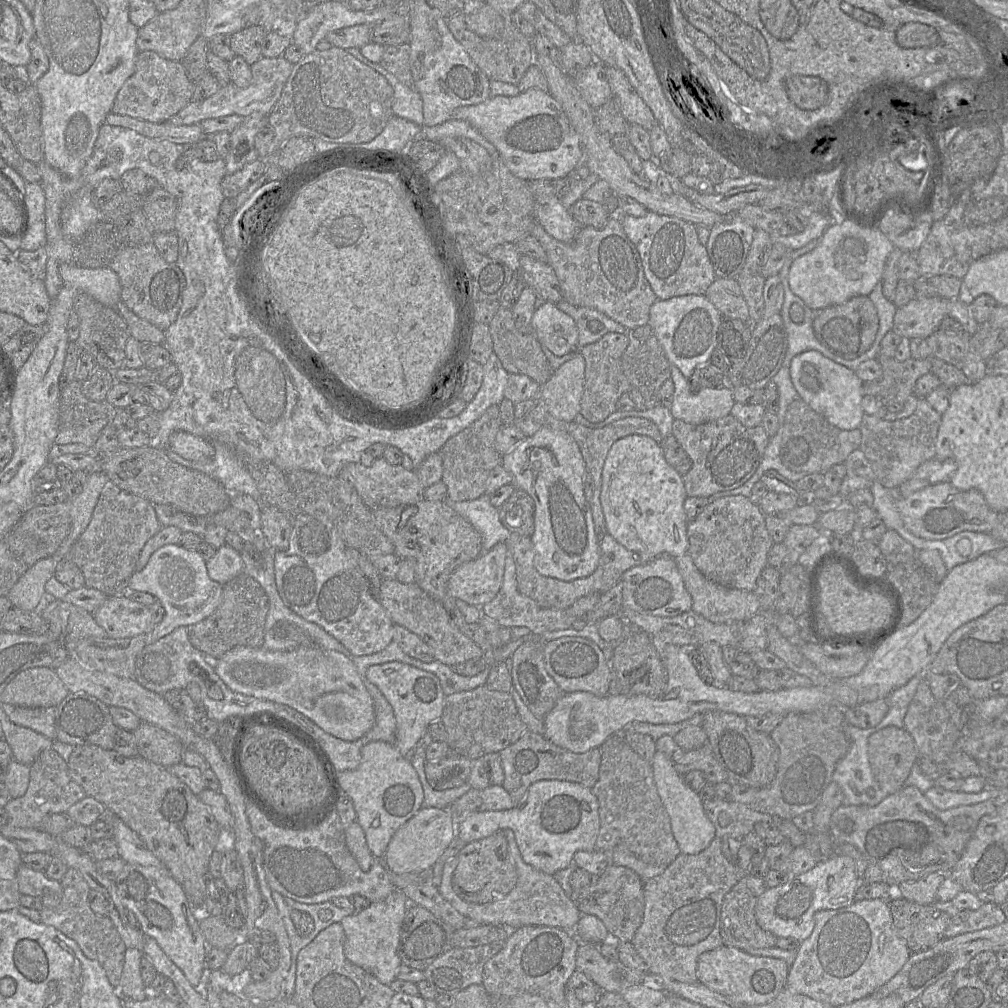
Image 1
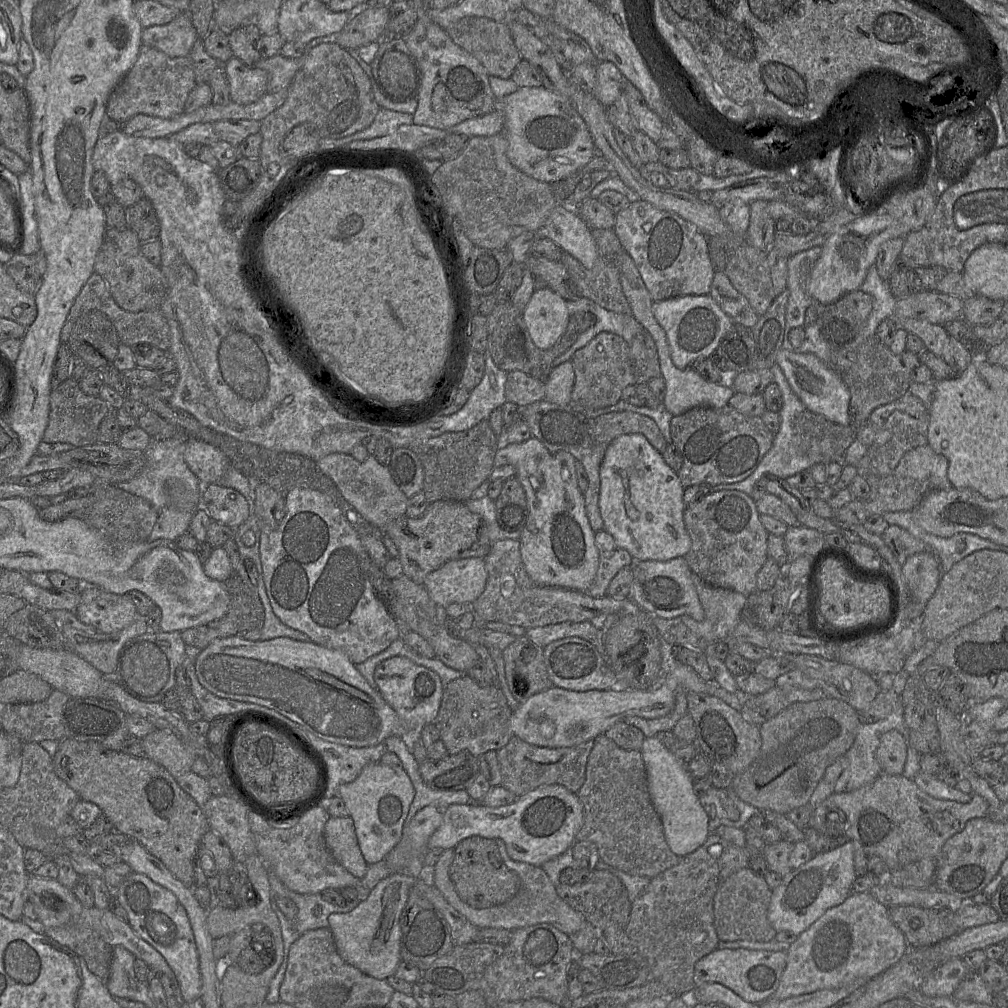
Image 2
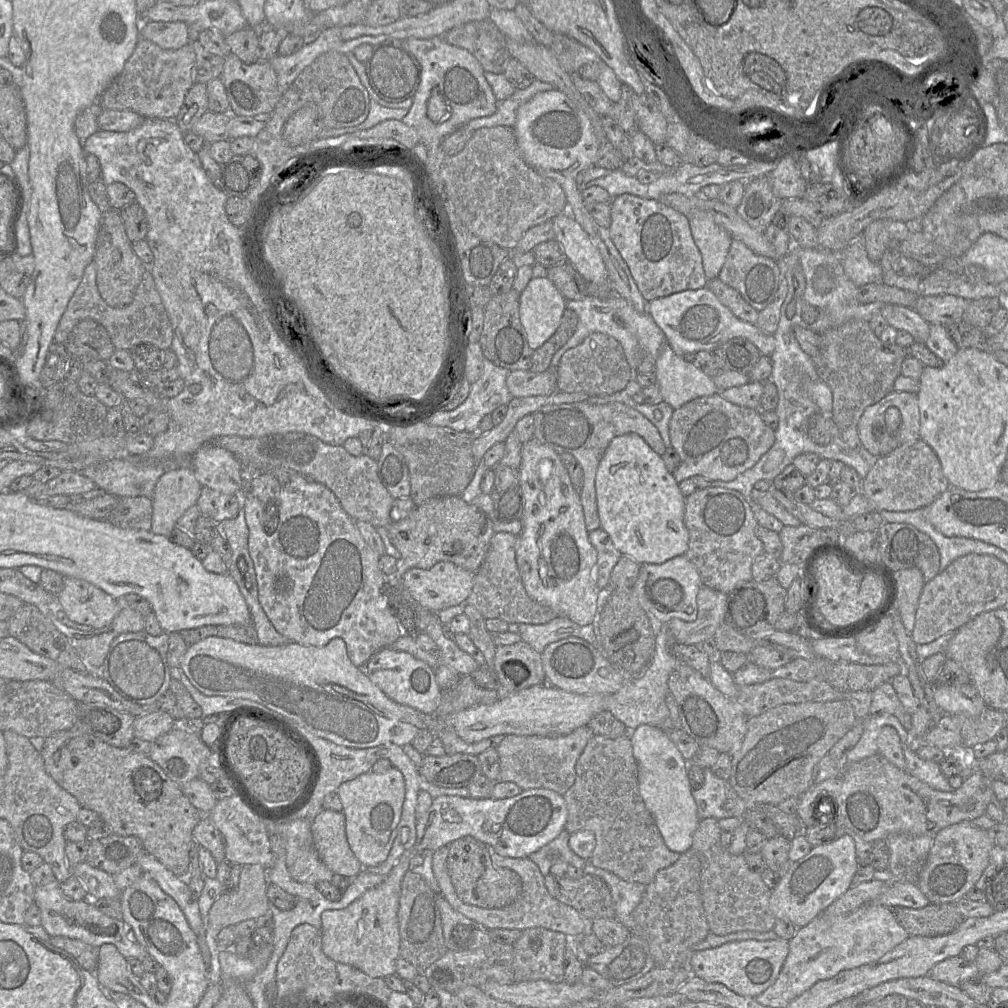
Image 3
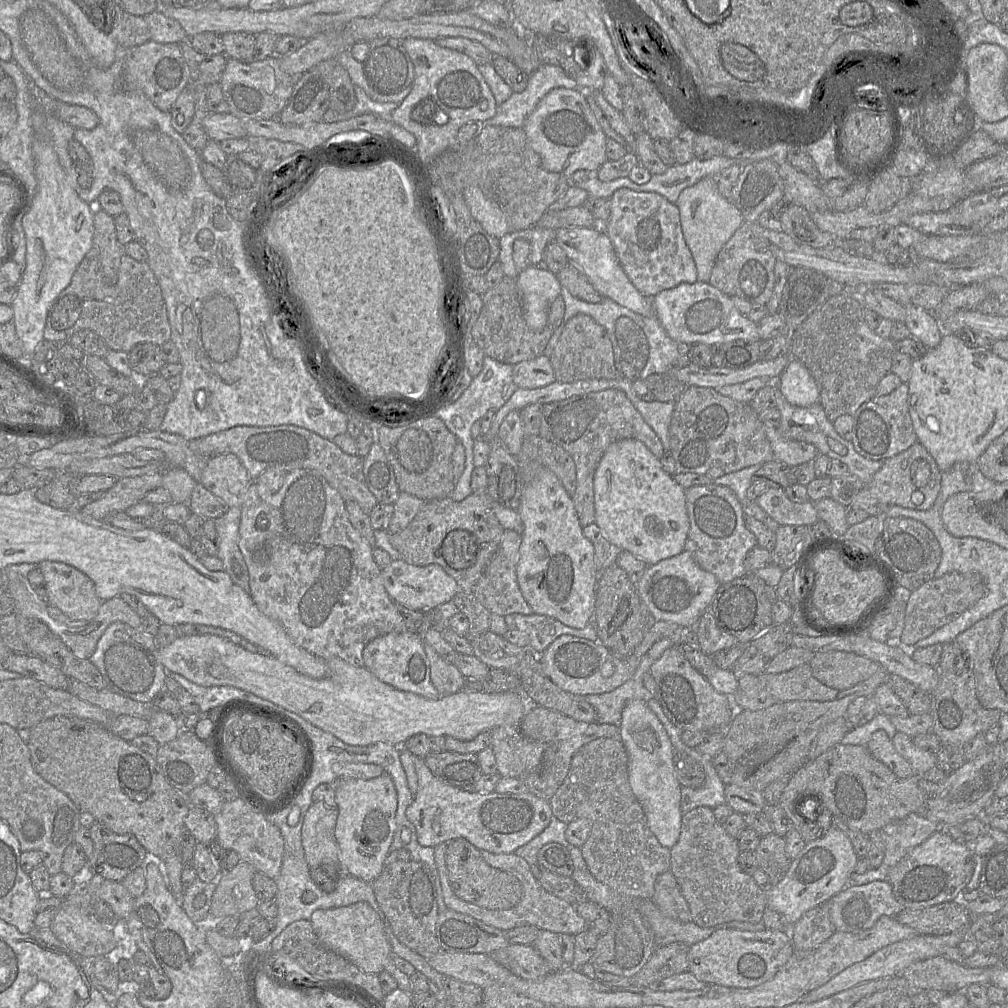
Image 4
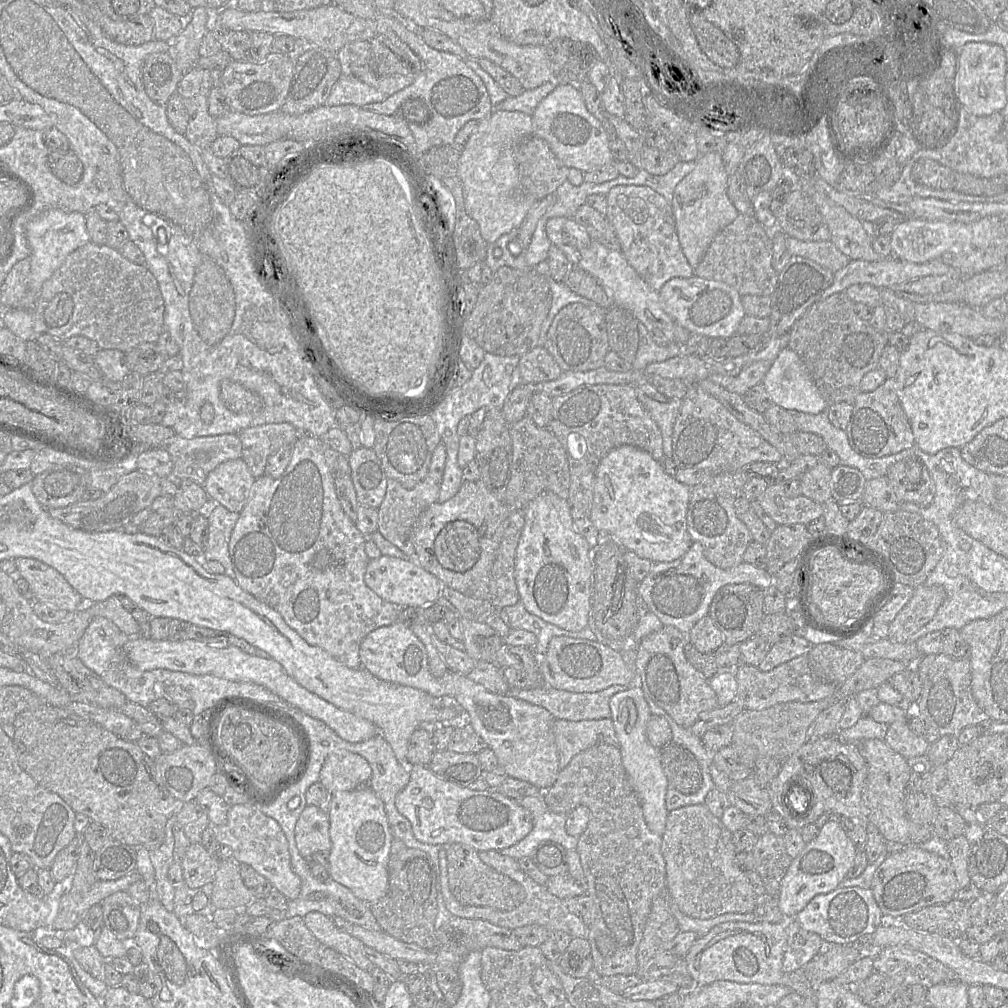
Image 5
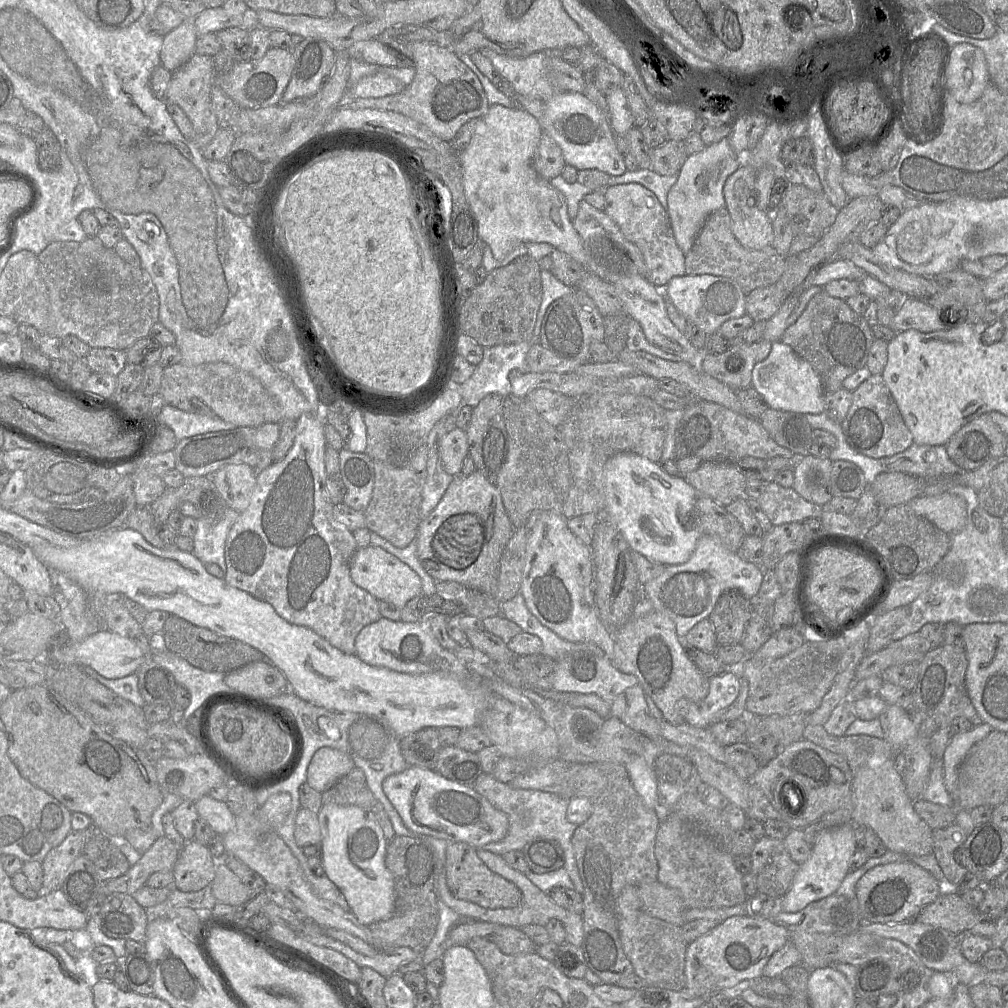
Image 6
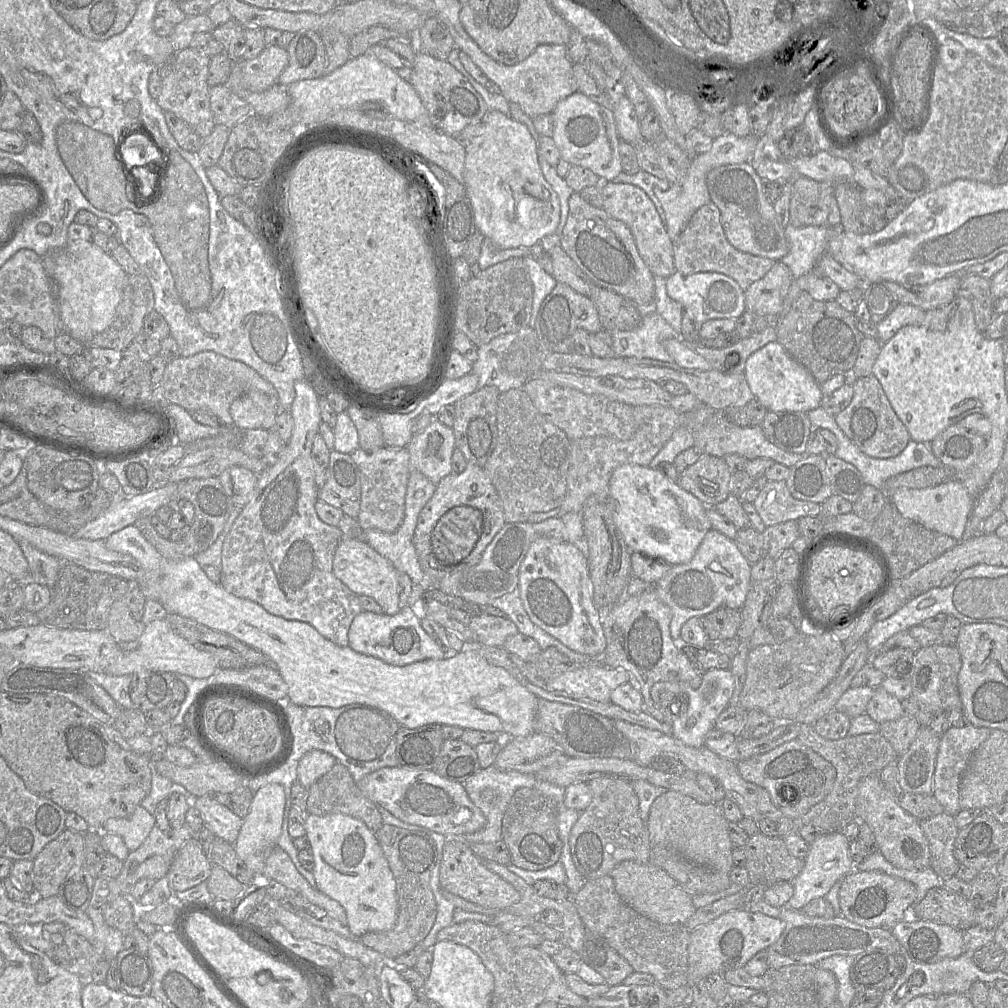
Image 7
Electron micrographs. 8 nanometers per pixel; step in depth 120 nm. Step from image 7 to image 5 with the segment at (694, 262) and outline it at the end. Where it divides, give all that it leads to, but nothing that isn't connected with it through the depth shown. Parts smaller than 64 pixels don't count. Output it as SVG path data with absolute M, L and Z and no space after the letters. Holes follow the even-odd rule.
M739 214L724 227L709 245L703 259L693 270L694 275L724 282L741 296L771 296L777 285L778 274L772 266L772 232L754 215Z

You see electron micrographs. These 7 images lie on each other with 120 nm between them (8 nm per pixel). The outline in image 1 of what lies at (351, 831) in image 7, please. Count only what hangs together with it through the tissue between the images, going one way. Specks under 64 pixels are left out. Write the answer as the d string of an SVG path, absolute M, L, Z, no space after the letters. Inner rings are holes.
M371 741L361 750L359 766L340 772L338 781L353 802L373 857L382 858L395 832L422 808L424 793L415 768L395 744Z

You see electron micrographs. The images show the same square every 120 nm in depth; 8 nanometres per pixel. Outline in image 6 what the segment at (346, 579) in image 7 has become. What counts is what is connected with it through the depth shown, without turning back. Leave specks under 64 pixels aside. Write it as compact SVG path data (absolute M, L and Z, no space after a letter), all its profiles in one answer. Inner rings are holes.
M372 544L358 548L350 560L350 576L357 586L366 590L378 601L389 602L398 607L401 610L400 621L422 623L426 620L418 610L406 607L409 600L416 596L422 596L422 582L419 575L386 550Z

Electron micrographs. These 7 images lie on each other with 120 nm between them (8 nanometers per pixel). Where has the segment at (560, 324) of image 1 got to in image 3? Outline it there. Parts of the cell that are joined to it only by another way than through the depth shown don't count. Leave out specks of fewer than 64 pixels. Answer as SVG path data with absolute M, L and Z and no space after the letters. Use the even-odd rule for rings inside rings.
M548 277L532 278L519 295L520 321L532 349L540 348L557 330L566 299Z

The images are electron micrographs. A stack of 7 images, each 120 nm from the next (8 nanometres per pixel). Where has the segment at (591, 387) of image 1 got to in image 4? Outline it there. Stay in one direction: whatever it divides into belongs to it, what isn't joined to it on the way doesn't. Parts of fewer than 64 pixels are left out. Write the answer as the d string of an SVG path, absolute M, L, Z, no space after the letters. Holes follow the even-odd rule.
M576 314L563 327L550 355L556 381L571 383L585 379L617 379L615 353L606 329L586 314Z

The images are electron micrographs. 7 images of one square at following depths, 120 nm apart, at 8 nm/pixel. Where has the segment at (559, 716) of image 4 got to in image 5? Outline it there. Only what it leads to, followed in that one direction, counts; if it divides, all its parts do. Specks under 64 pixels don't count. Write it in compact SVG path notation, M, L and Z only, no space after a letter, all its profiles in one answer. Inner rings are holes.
M611 718L581 721L555 719L553 731L559 770L564 769L574 756L598 743L620 746Z

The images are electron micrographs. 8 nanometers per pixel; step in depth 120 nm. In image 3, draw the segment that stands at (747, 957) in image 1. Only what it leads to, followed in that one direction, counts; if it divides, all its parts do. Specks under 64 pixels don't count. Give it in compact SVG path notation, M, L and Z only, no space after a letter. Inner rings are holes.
M741 940L725 943L719 947L693 952L690 959L692 975L717 982L744 997L763 993L777 979L789 952L789 940Z

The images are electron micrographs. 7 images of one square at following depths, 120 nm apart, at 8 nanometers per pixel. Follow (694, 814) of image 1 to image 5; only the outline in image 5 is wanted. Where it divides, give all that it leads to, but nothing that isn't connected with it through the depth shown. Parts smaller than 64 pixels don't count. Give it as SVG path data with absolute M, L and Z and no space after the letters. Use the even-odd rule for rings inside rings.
M639 675L638 680L629 689L611 697L610 709L627 779L639 799L648 828L662 836L669 813L665 805L668 780L662 768L659 749L653 747L647 739L646 726L652 713L640 687Z

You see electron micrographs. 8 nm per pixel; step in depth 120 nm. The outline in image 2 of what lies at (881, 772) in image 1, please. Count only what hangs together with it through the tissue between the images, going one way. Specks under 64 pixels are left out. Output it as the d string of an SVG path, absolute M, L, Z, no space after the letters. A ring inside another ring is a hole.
M890 729L880 736L876 758L882 773L902 775L907 760L908 742L895 729Z

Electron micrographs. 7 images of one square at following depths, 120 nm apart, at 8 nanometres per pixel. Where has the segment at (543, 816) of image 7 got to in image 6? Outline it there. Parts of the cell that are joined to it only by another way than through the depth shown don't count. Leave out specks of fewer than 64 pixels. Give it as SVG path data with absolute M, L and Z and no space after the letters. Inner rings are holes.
M538 837L529 841L521 852L530 870L537 874L555 871L565 864L562 847L548 838Z

